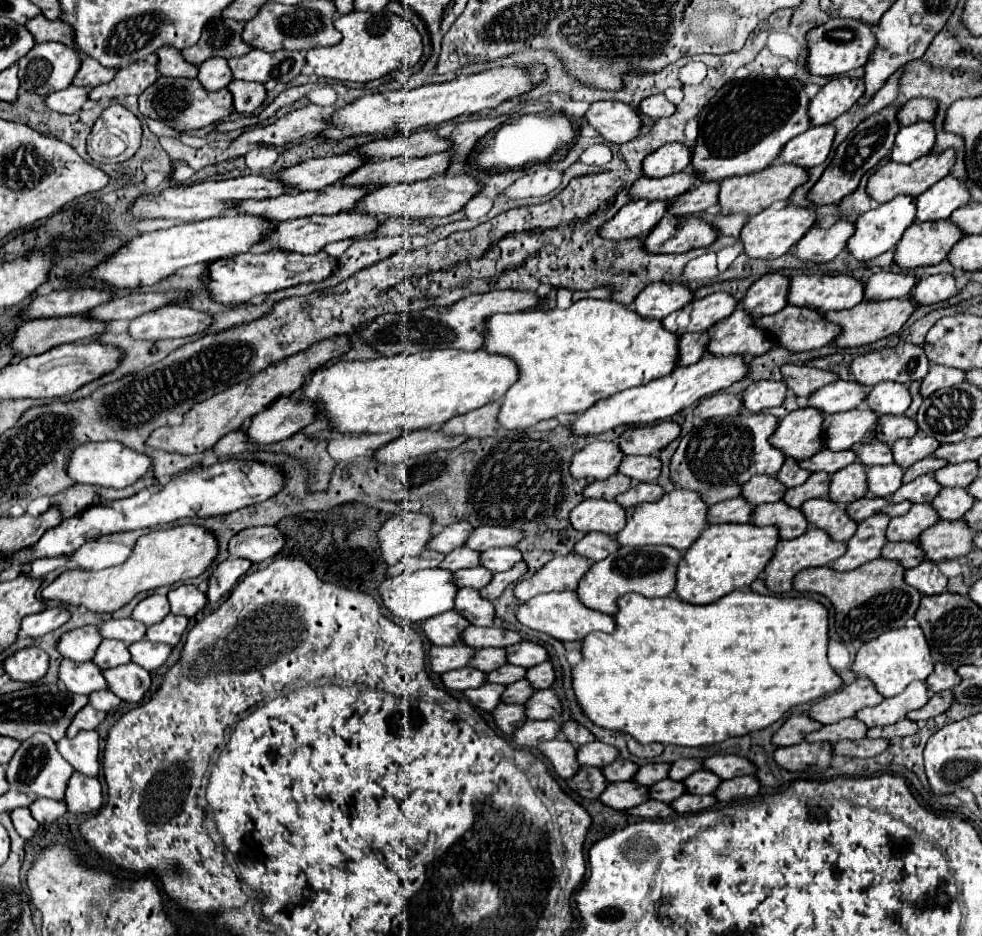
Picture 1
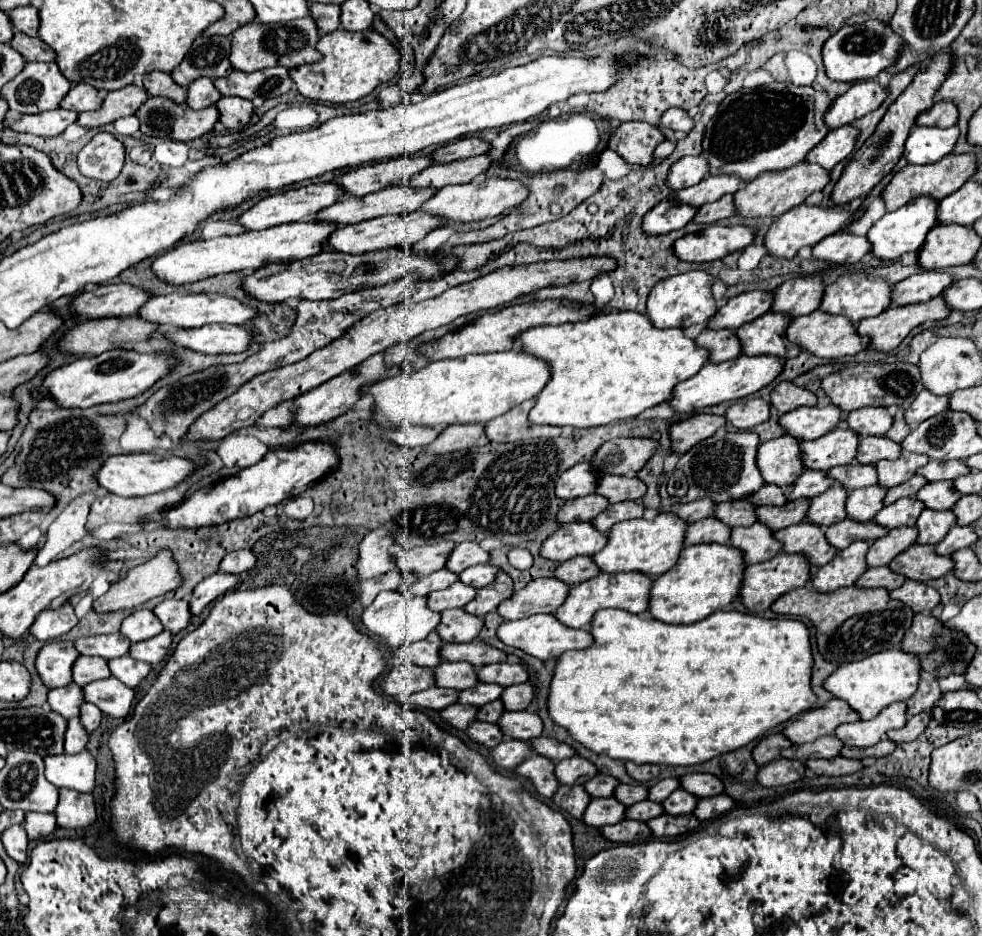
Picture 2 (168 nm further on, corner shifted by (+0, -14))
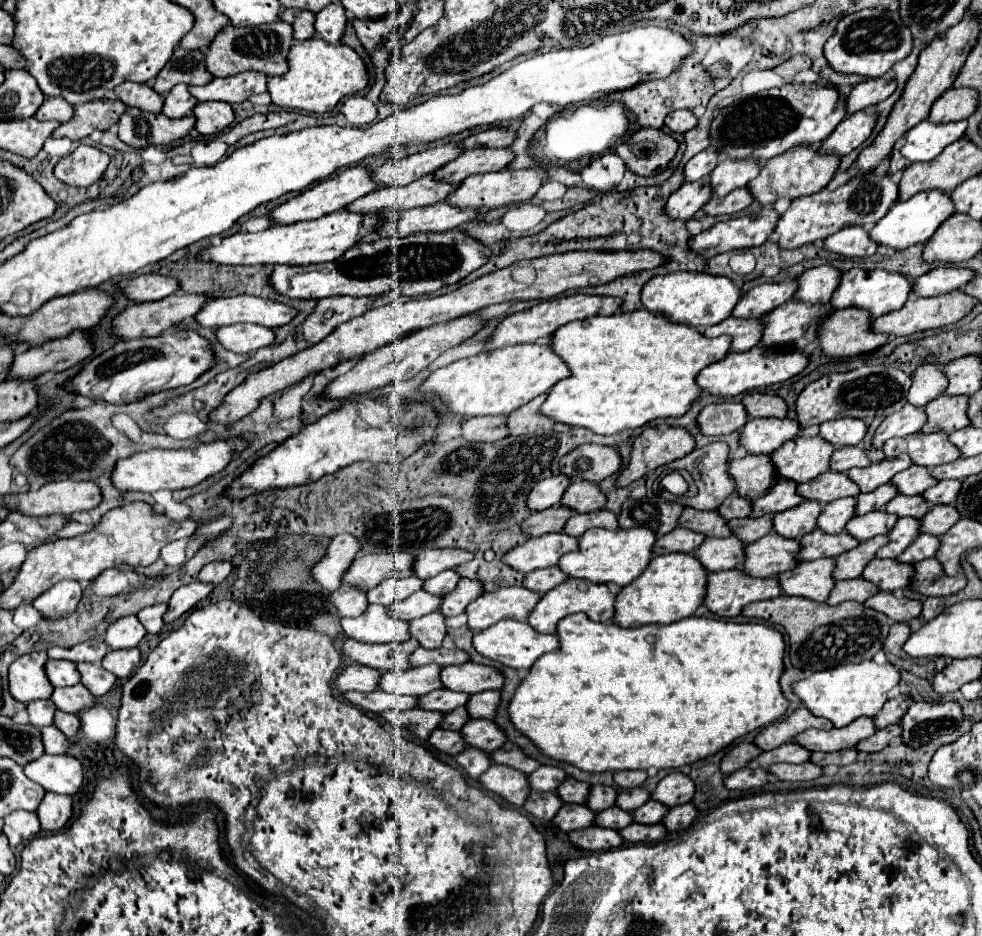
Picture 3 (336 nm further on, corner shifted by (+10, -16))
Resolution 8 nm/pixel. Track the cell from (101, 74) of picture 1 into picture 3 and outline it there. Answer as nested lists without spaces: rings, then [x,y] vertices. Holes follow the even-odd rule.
[[[45,98],[45,102],[35,114],[37,120],[57,120],[57,122],[67,122],[71,116],[73,116],[73,106],[57,98]]]

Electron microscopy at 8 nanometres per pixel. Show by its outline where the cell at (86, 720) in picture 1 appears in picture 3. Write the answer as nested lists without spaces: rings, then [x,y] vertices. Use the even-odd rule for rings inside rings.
[[[53,724],[49,728],[41,728],[41,740],[47,754],[63,754],[67,750],[67,738],[61,736]]]

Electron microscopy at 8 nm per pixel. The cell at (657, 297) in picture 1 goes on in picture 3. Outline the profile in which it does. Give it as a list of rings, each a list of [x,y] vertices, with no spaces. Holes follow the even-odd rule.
[[[673,272],[651,278],[641,292],[641,302],[649,312],[667,314],[673,322],[683,322],[693,328],[705,330],[729,318],[741,296],[743,296],[741,288],[737,288],[735,282],[725,276],[711,276],[699,272]]]

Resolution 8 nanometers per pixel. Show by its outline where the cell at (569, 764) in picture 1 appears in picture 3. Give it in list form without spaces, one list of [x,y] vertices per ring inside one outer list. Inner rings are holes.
[[[497,764],[479,776],[477,782],[483,790],[507,800],[507,804],[513,808],[521,808],[531,792],[527,776],[521,776],[521,772],[513,772],[513,768],[501,768]]]

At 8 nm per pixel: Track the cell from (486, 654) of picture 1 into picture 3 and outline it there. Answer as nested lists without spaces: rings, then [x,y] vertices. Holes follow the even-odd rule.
[[[427,664],[419,668],[409,668],[401,674],[395,672],[383,672],[379,678],[379,690],[393,692],[395,694],[409,694],[409,696],[421,696],[425,692],[433,692],[441,688],[439,680],[441,666]]]

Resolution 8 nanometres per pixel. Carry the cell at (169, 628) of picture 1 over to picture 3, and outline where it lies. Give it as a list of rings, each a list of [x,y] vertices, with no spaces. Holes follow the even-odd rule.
[[[137,648],[133,650],[109,650],[105,654],[105,658],[101,660],[101,666],[105,670],[109,670],[111,674],[115,674],[117,678],[129,678],[131,672],[135,670],[135,666],[139,664],[141,654]]]

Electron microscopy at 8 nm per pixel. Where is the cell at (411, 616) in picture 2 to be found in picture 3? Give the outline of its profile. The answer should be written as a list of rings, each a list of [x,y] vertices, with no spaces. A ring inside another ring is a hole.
[[[369,604],[367,612],[357,618],[341,618],[341,628],[349,638],[369,644],[409,640],[407,622],[389,618],[387,608],[381,604]]]

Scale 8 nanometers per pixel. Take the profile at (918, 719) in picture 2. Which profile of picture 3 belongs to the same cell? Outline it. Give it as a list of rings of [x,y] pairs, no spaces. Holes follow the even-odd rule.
[[[891,724],[891,726],[887,726],[887,728],[877,730],[873,736],[857,742],[857,744],[855,744],[855,750],[867,752],[867,754],[879,752],[879,750],[883,750],[883,748],[889,744],[891,738],[895,738],[895,736],[899,736],[899,734],[901,734],[901,726],[899,726],[899,724]]]

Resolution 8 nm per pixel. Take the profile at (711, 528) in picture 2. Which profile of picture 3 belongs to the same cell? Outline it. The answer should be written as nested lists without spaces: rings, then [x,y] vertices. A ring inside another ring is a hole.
[[[675,528],[673,532],[659,536],[653,544],[653,554],[671,554],[671,552],[685,552],[691,554],[693,548],[697,548],[697,544],[701,544],[705,540],[705,536],[697,534],[697,532],[689,532],[687,528]]]

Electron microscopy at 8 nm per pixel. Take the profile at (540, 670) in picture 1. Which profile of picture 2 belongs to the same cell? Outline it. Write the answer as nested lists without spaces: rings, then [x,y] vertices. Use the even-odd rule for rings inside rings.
[[[529,682],[525,684],[515,684],[505,688],[503,692],[503,704],[507,706],[507,710],[525,710],[529,706],[529,702],[533,700],[533,686]]]

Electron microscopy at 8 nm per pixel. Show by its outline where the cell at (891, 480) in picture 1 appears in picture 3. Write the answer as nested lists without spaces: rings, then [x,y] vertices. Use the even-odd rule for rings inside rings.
[[[841,498],[833,500],[833,504],[823,506],[819,518],[817,518],[817,528],[825,534],[837,534],[845,528],[845,524],[853,518],[855,514],[855,500]]]

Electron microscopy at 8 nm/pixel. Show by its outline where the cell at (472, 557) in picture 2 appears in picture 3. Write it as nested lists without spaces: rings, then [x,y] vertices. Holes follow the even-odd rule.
[[[443,548],[443,550],[421,550],[413,558],[413,576],[427,580],[437,572],[449,570],[461,562],[469,562],[473,558],[471,552],[461,552],[459,548]]]

